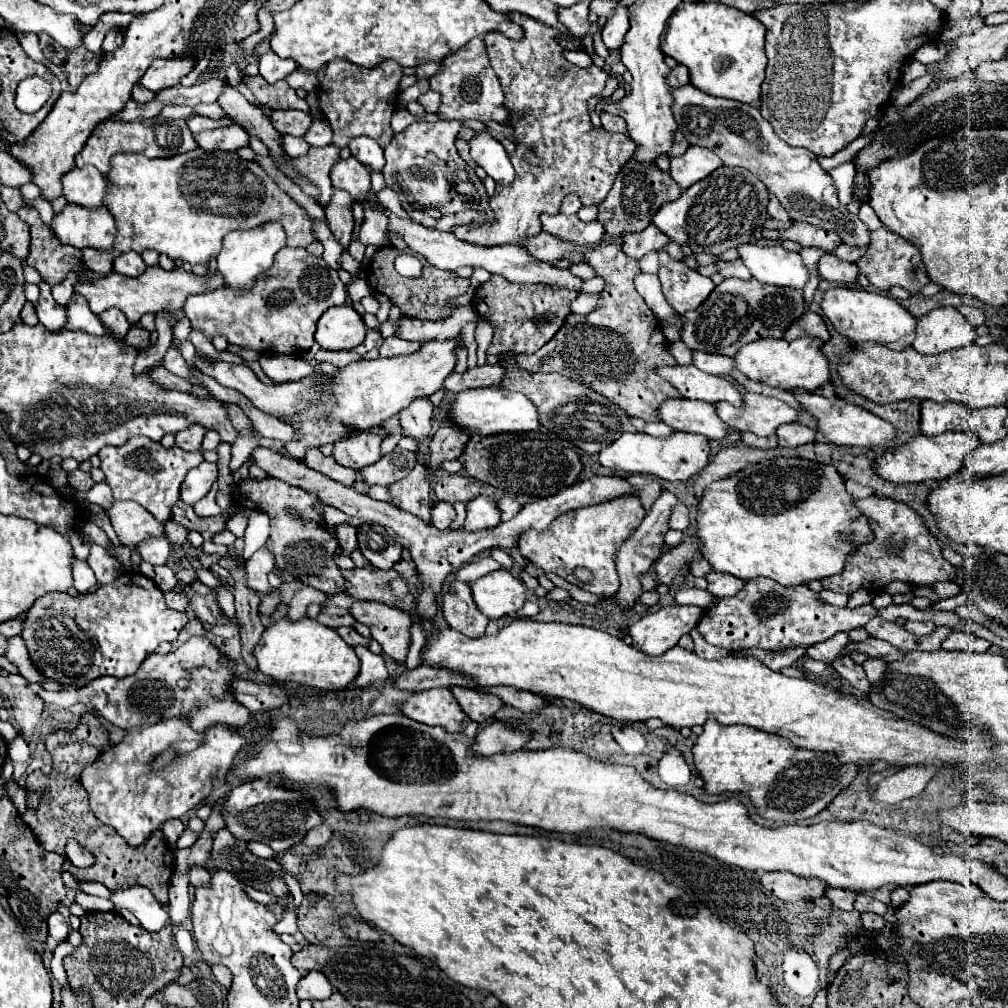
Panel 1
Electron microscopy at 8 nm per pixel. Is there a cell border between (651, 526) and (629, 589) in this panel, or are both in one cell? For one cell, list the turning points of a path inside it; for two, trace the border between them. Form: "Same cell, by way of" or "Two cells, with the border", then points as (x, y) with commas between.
Same cell, by way of (627, 565), (631, 588)

